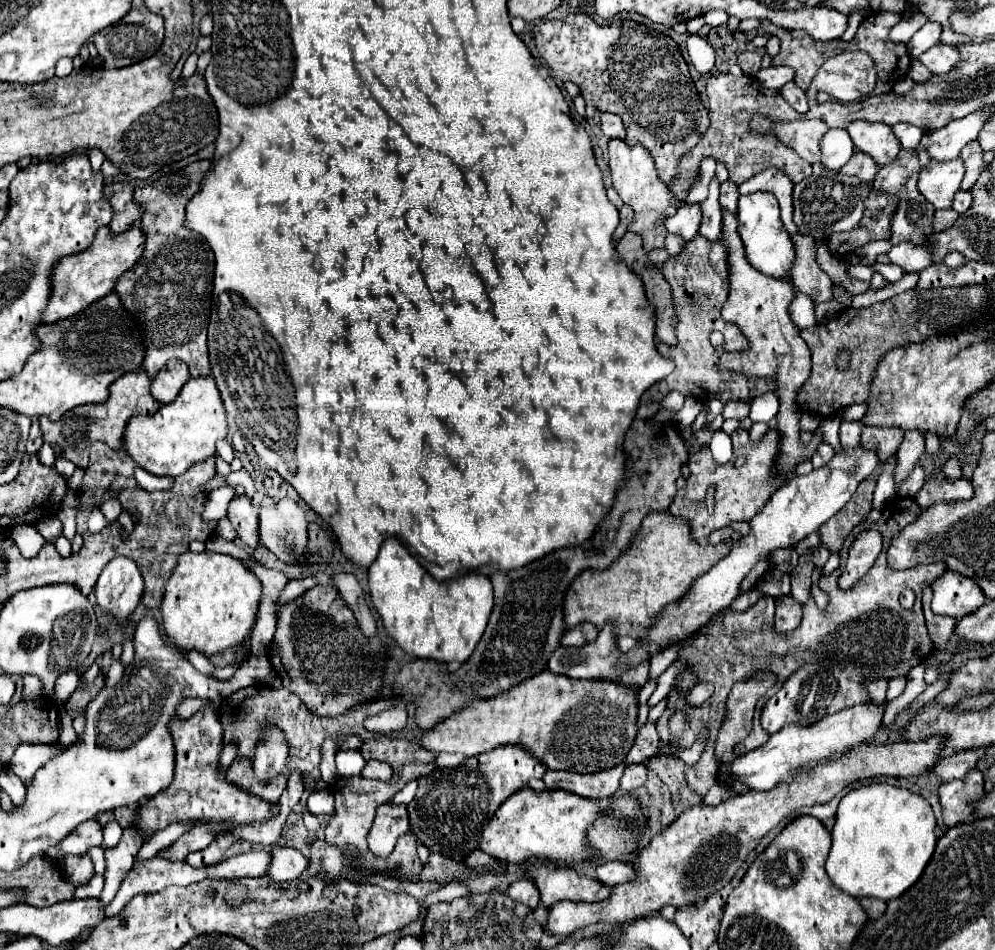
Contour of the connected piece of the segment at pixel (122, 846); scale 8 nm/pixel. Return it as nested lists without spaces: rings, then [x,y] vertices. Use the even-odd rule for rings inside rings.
[[[129,827],[123,831],[123,837],[117,847],[105,849],[107,871],[105,871],[105,887],[99,895],[99,901],[109,903],[117,895],[123,879],[133,869],[133,861],[135,861],[137,851],[141,849],[141,845],[143,845],[143,841],[133,833],[133,827]]]

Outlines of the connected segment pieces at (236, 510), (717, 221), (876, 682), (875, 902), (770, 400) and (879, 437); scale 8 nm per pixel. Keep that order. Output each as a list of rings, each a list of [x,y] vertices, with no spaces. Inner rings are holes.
[[[239,497],[239,499],[233,499],[229,503],[229,509],[227,509],[227,517],[229,521],[233,523],[233,527],[237,529],[239,533],[239,539],[255,549],[257,543],[259,543],[259,535],[257,535],[257,511],[255,507],[249,503],[247,497]]]
[[[713,179],[709,197],[701,203],[703,209],[703,221],[701,221],[701,235],[707,237],[709,241],[721,241],[723,233],[723,215],[721,215],[721,205],[719,205],[719,181]]]
[[[873,679],[873,681],[867,681],[867,683],[865,683],[865,689],[869,691],[871,699],[881,701],[881,699],[885,699],[885,693],[887,693],[887,681],[885,681],[885,679]]]
[[[865,897],[865,899],[859,899],[859,903],[865,909],[865,913],[869,915],[869,919],[879,919],[887,911],[887,903],[881,901],[881,899],[869,899],[869,897]]]
[[[769,391],[751,401],[749,419],[751,421],[771,421],[775,419],[777,411],[779,411],[779,397],[773,391]]]
[[[869,425],[869,427],[863,427],[863,433],[861,433],[861,443],[869,445],[869,449],[875,449],[881,461],[891,457],[901,445],[901,441],[903,441],[903,431],[899,427]]]

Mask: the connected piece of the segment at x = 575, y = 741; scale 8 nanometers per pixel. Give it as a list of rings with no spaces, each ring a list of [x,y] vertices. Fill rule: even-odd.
[[[541,671],[535,677],[515,685],[507,693],[501,693],[495,699],[473,701],[461,713],[445,719],[435,725],[431,731],[419,731],[413,727],[413,733],[407,737],[415,739],[423,747],[433,753],[463,753],[467,757],[489,753],[497,747],[517,745],[523,747],[531,757],[535,757],[541,765],[553,771],[573,771],[573,773],[599,773],[607,771],[615,765],[621,765],[637,737],[637,689],[625,687],[621,683],[597,681],[597,679],[573,679],[567,675],[557,675],[549,671]]]

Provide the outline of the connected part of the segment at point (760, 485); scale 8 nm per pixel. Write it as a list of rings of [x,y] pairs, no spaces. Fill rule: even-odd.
[[[737,429],[731,435],[731,441],[733,441],[733,461],[725,465],[717,465],[713,461],[709,447],[703,447],[701,451],[689,457],[691,477],[687,479],[687,485],[677,491],[675,501],[669,507],[673,515],[679,515],[689,521],[691,535],[695,541],[705,541],[711,531],[727,527],[733,521],[753,519],[759,513],[759,509],[765,505],[765,501],[771,497],[771,493],[775,493],[777,487],[781,487],[787,481],[773,467],[777,463],[779,445],[781,445],[781,433],[777,429],[769,429],[765,439],[757,445],[751,445],[745,429]],[[709,485],[717,485],[713,513],[707,513],[707,507],[705,507],[705,491]]]

